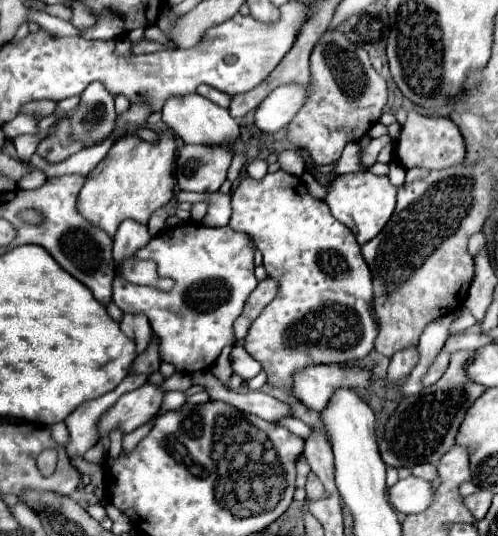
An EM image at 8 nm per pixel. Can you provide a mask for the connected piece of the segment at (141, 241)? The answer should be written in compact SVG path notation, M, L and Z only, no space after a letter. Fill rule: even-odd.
M124 221L114 237L114 263L116 263L116 275L122 279L134 283L134 285L154 285L162 291L168 291L174 287L172 279L160 279L156 273L156 263L136 259L136 251L146 247L150 243L148 227L136 223L136 221Z

